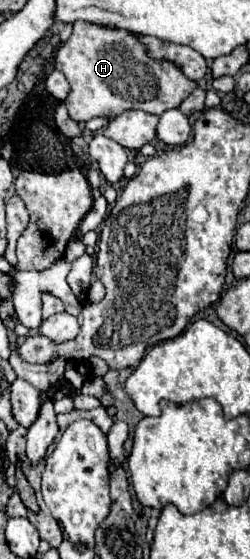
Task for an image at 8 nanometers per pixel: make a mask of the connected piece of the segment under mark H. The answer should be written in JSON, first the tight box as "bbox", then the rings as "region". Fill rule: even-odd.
{"bbox":[56,20,196,124],"region":[[[82,20],[74,22],[72,36],[58,48],[56,70],[70,82],[72,90],[64,104],[70,118],[78,124],[98,116],[112,120],[132,108],[160,116],[166,110],[178,108],[196,86],[196,82],[190,82],[174,62],[154,62],[154,58],[134,42],[132,32],[104,28]]]}

